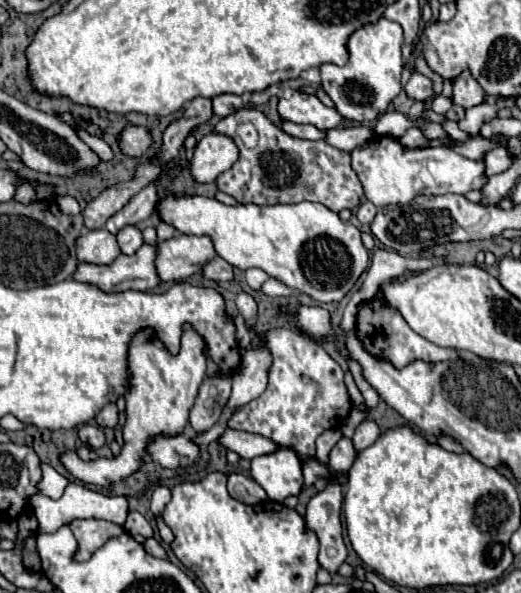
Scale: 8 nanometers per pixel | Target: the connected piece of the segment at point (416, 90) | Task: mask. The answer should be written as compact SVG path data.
M413 72L411 78L409 78L409 82L405 84L405 92L407 92L407 96L409 96L411 100L421 100L421 102L423 102L423 100L427 100L427 98L433 96L431 80L425 78L425 76L419 74L419 72Z

